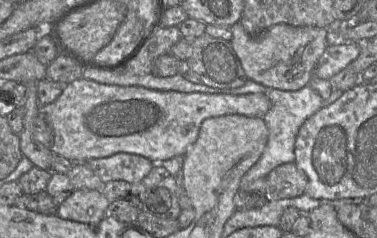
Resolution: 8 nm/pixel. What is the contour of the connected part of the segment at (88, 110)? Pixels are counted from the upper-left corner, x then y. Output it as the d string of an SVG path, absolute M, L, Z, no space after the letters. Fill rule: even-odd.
M80 78L64 85L54 102L41 105L35 117L35 139L55 155L74 163L85 163L120 152L141 155L151 161L164 161L186 153L197 140L205 119L229 114L263 118L270 107L271 102L265 93L183 93L105 85Z

